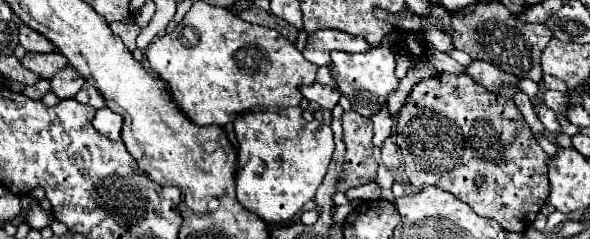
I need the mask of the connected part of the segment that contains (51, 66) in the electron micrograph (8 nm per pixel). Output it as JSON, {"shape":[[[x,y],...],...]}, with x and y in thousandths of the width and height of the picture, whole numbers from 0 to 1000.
{"shape":[[[49,218],[49,226],[36,251],[36,268],[39,268],[46,293],[59,301],[66,326],[86,335],[97,301],[103,301],[103,293],[114,276],[114,251],[110,251],[110,234],[103,234],[100,218],[93,218],[93,226],[53,226],[53,218]]]}

